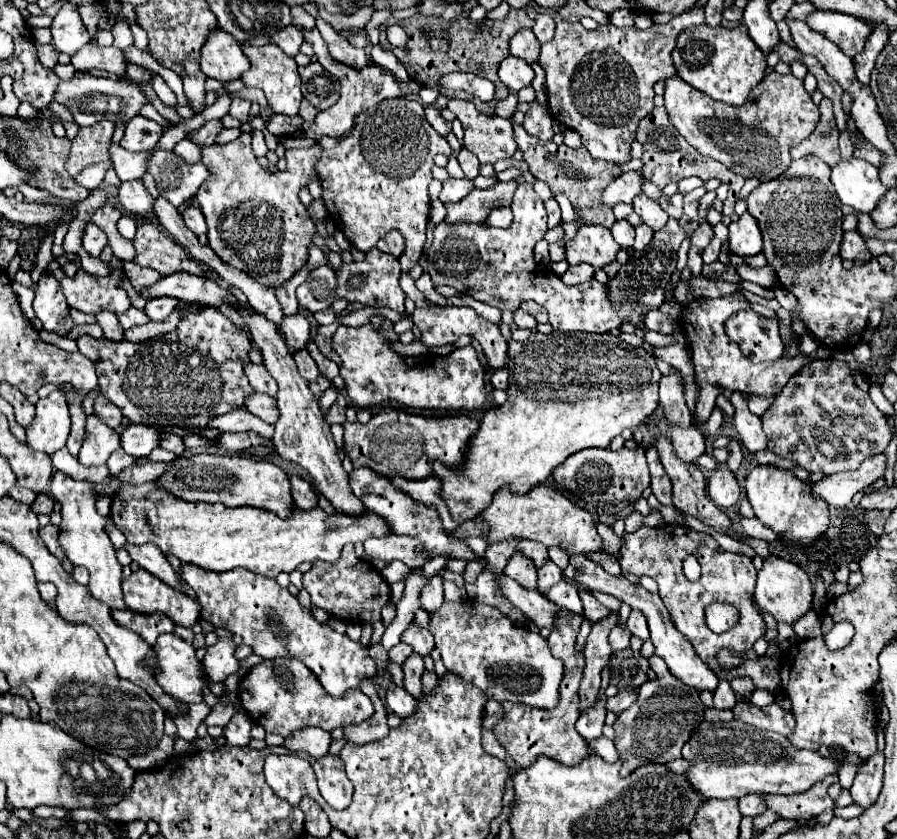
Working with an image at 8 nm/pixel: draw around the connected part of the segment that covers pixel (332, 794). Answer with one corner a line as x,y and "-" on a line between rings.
302,754
302,756
306,756
306,760
312,764
314,772
316,772
319,791
325,801
331,804
331,807
336,810
345,809
348,806
348,802
350,802
350,798
352,798
354,790
352,790
352,784
348,780
344,768
342,768
342,760
338,756
330,756
330,754
322,756
322,758
312,758
308,754

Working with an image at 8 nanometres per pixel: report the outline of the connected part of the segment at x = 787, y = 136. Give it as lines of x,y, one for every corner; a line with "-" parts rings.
774,70
764,76
742,106
716,102
686,84
680,76
674,76
666,80
664,108
670,122
702,156
714,158
732,172
744,178
758,178
760,182
774,180
786,172
792,162
790,148
806,140
820,120
818,106
806,92
804,82
792,74
778,74

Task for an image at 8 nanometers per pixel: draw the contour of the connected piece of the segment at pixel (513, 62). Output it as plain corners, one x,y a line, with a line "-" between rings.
506,56
500,62
498,76
510,88
510,92
518,92
524,86
530,86
530,82
534,78
534,70
526,60
520,60
516,56

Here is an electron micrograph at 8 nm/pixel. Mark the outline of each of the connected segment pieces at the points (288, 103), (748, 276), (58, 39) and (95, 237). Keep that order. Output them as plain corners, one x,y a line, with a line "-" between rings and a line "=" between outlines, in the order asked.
242,44
244,54
248,56
252,68
248,72
244,72
240,76
240,80
248,86
248,88
260,88
266,98
268,104
274,112
284,114
284,116
296,116
300,110
300,102
302,102
302,92
300,92
300,76
298,76
298,64
294,62
294,58
286,56
276,44
266,44
266,46
248,46
=
769,264
762,268
751,268
747,265
736,267
737,274
747,281
751,281
762,286
765,289
774,290
776,275
775,272
=
68,2
54,16
50,30
52,30
56,50
68,56
72,56
74,52
78,52
78,48
90,42
86,26
82,24
82,18
78,14
78,8
=
88,224
88,226
84,228
84,238
82,238
84,250
86,250
90,256
98,258
98,256
100,256
100,244
102,244
102,238
106,238
106,234
104,234
98,226

